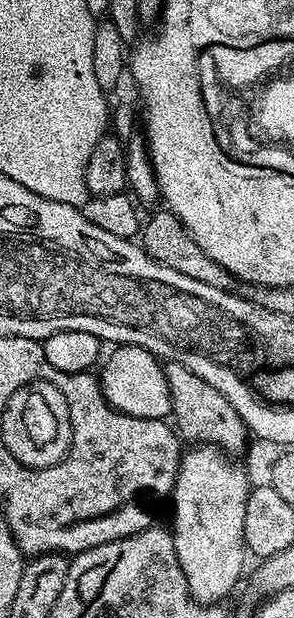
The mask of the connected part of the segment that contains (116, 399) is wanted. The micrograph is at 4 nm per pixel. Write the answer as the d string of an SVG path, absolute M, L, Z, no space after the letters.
M114 345L105 358L104 364L101 366L100 380L102 383L102 393L106 396L106 402L116 411L120 411L124 415L136 415L142 419L166 419L171 416L170 408L172 407L172 395L168 391L168 379L163 362L154 354L149 353L144 347L139 345Z

